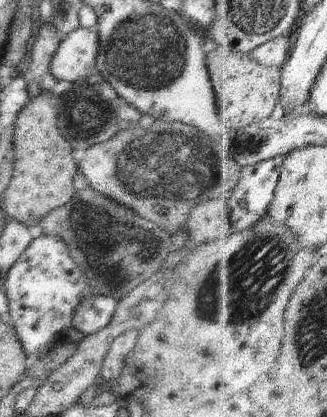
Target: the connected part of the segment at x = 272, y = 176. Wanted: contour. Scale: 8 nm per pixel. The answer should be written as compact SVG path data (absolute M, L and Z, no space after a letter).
M286 156L275 157L244 168L243 183L229 199L236 231L252 229L267 216L276 199L286 159Z

